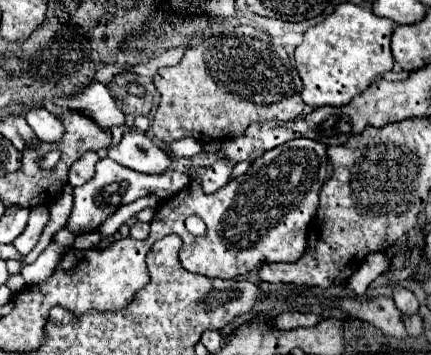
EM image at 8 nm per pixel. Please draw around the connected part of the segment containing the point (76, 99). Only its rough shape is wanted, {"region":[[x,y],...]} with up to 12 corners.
{"region":[[92,82],[54,104],[80,110],[100,128],[124,124],[106,86]]}

